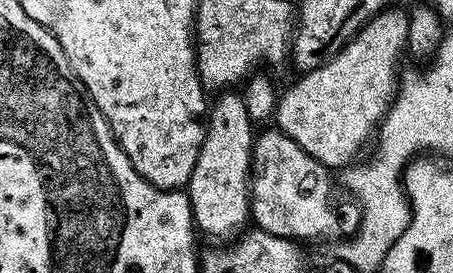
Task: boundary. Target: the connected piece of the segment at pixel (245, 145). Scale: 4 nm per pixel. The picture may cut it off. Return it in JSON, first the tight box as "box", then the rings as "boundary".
{"box":[187,93,255,237],"boundary":[[[221,93],[214,99],[217,100],[214,103],[212,100],[207,111],[205,140],[189,178],[187,194],[189,204],[193,207],[193,221],[198,232],[206,231],[209,235],[233,237],[246,226],[244,223],[248,224],[251,219],[249,180],[255,124],[248,116],[247,105],[240,94]]]}

